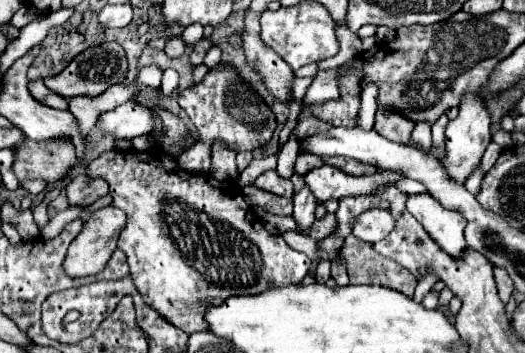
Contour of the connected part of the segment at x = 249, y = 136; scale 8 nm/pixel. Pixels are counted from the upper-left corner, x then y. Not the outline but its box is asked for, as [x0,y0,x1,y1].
[178,69,276,175]

